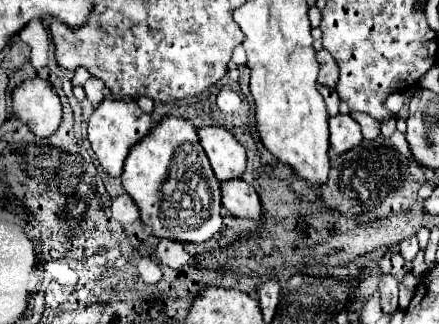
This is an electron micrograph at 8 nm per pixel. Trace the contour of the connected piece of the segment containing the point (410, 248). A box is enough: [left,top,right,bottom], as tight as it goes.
[399,236,419,260]

